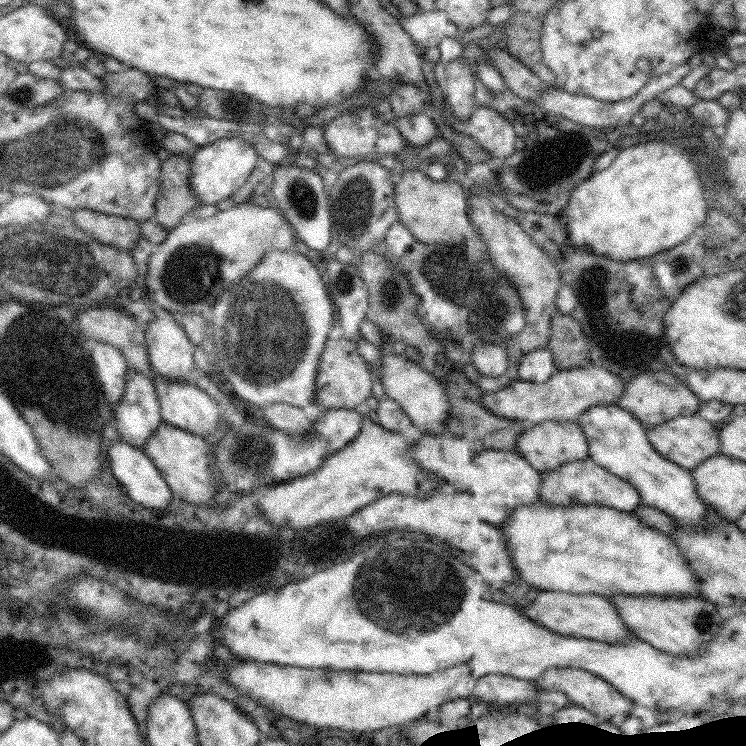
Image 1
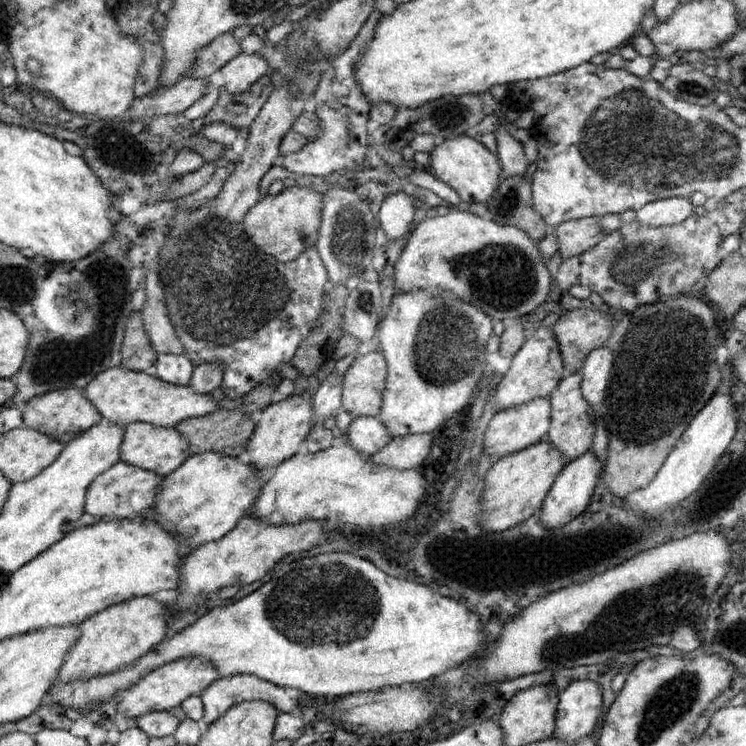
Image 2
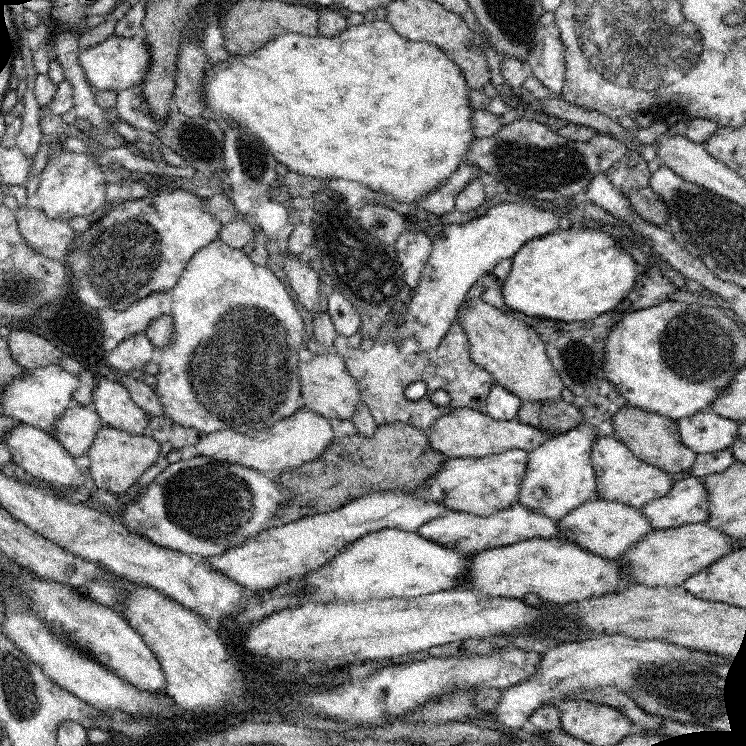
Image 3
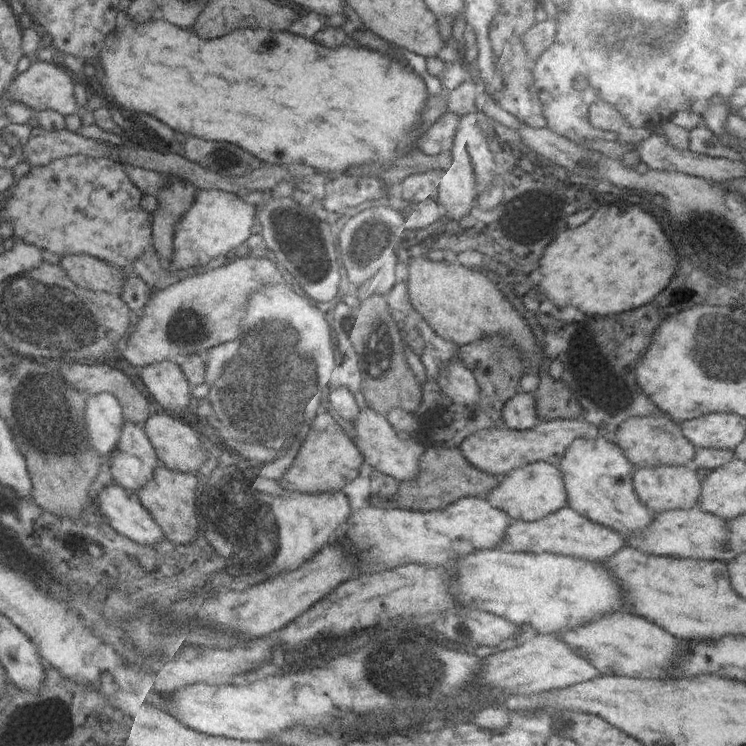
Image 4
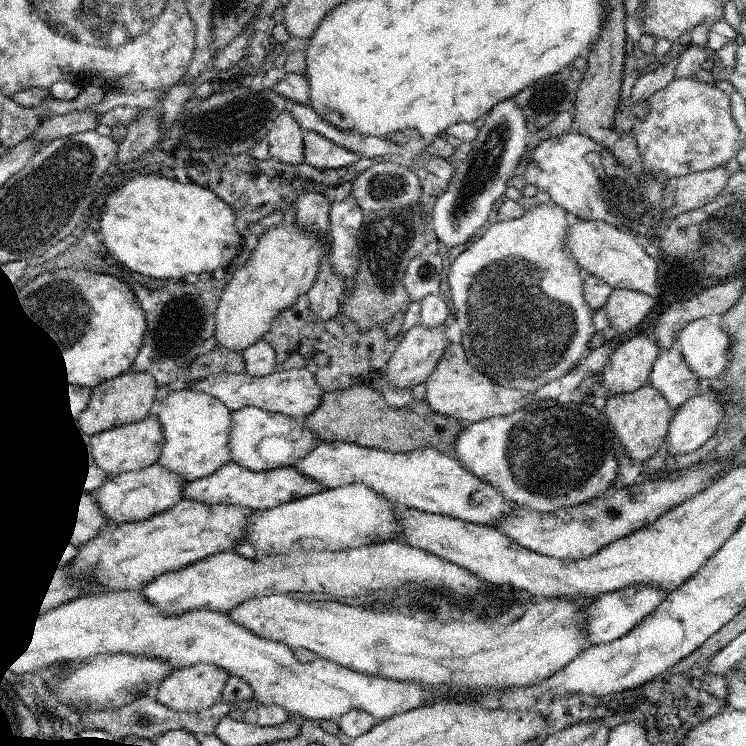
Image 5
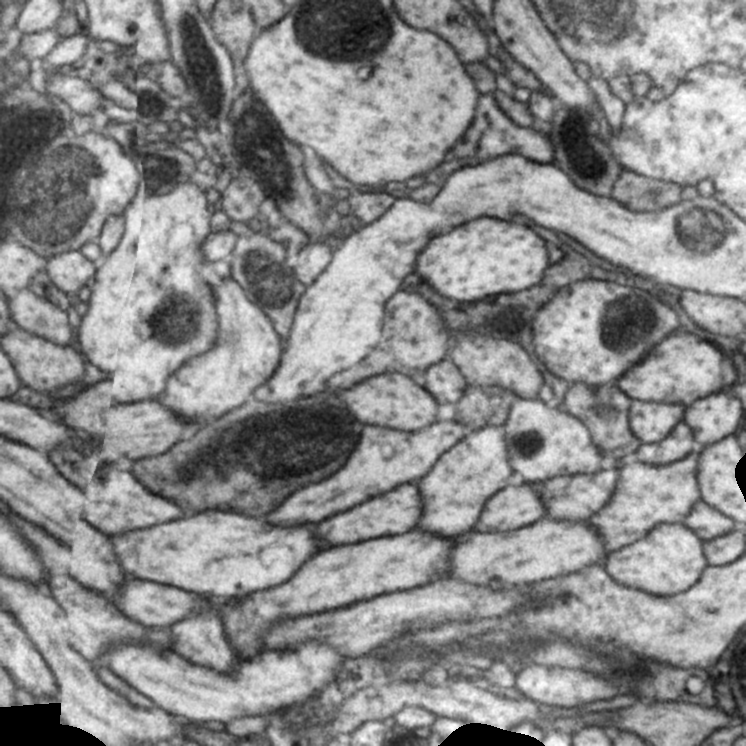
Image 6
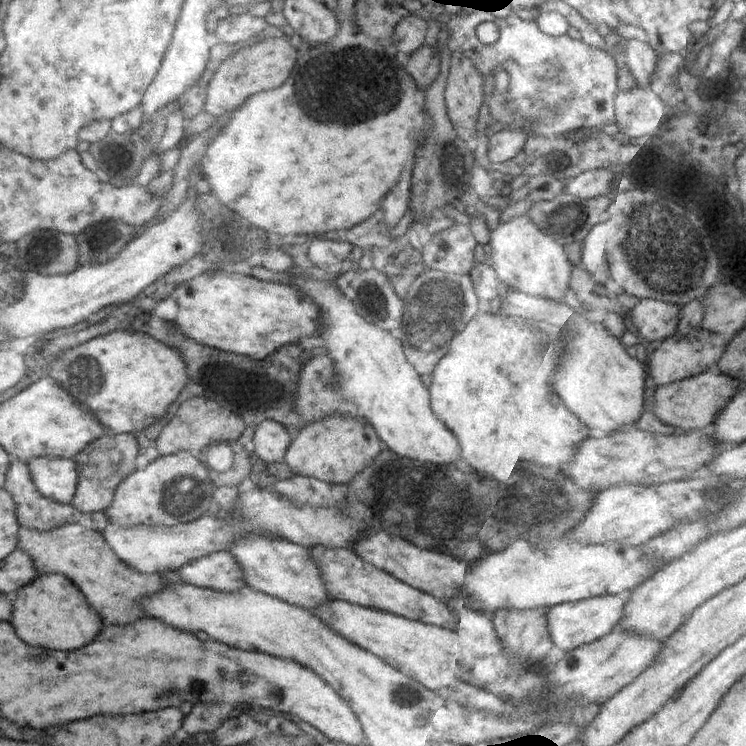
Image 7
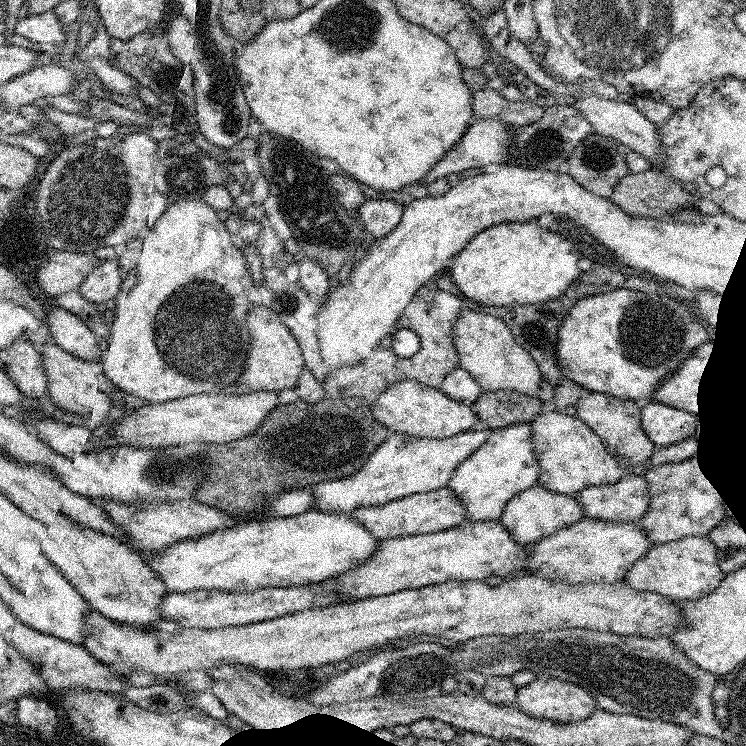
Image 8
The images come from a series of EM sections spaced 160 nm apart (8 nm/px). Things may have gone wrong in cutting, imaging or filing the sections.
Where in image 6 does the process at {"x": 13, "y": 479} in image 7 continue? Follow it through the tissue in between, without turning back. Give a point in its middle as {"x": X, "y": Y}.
{"x": 678, "y": 442}

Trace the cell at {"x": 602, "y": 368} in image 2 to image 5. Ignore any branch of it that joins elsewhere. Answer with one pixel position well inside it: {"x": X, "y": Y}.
{"x": 707, "y": 346}

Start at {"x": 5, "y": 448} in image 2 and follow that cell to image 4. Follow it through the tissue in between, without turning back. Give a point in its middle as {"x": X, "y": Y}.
{"x": 672, "y": 488}

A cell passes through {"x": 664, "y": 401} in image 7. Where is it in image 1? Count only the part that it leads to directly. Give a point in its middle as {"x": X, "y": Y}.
{"x": 182, "y": 460}

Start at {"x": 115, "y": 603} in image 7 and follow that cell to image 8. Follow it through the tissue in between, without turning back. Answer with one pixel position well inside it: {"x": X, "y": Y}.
{"x": 683, "y": 498}

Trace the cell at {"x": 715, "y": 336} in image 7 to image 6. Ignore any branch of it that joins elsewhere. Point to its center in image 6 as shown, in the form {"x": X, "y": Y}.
{"x": 26, "y": 311}

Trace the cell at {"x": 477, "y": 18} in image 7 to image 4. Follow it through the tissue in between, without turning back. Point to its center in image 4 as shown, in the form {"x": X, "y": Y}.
{"x": 45, "y": 85}

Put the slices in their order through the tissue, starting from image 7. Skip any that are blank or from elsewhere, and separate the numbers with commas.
7, 6, 8, 3, 5, 4, 1, 2

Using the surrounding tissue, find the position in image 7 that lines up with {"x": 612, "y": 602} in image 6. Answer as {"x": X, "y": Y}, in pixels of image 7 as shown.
{"x": 91, "y": 657}

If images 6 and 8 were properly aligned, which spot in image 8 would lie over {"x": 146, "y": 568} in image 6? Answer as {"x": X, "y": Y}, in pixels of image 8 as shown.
{"x": 155, "y": 570}

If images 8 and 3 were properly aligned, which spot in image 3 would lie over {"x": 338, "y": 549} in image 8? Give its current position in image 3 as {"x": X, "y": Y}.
{"x": 381, "y": 573}

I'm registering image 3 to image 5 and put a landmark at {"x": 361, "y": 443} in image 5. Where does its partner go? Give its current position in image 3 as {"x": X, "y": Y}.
{"x": 410, "y": 489}

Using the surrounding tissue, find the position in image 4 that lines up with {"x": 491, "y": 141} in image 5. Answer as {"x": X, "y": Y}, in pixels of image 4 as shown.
{"x": 269, "y": 194}

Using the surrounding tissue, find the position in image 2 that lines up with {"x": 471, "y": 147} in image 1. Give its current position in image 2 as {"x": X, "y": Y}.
{"x": 235, "y": 143}

